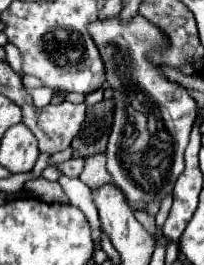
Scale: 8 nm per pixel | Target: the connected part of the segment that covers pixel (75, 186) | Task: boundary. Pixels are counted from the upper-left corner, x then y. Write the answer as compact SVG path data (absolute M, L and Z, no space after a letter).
M64 173L60 175L58 183L64 189L64 193L70 199L70 203L76 205L76 207L80 207L84 211L84 215L86 215L86 219L90 223L90 229L92 229L92 239L94 239L94 243L100 243L102 231L100 231L100 221L98 221L96 205L92 203L92 197L90 197L90 189L80 179L78 181L76 179L70 179Z

